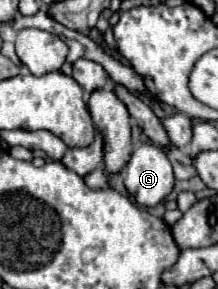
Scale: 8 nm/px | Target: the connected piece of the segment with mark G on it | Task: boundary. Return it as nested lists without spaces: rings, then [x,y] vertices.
[[[153,143],[139,145],[125,167],[125,187],[135,201],[153,207],[173,191],[173,185],[173,167],[163,149]]]

